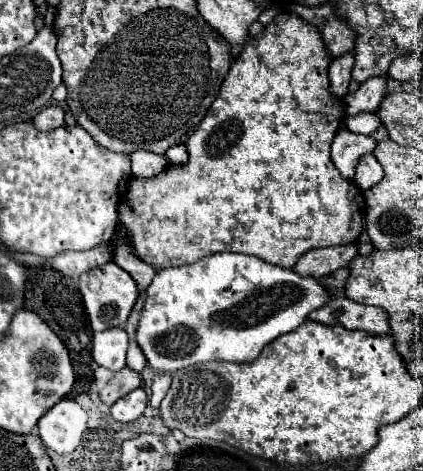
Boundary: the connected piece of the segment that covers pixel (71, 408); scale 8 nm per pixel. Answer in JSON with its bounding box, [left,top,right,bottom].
[37,398,85,454]

